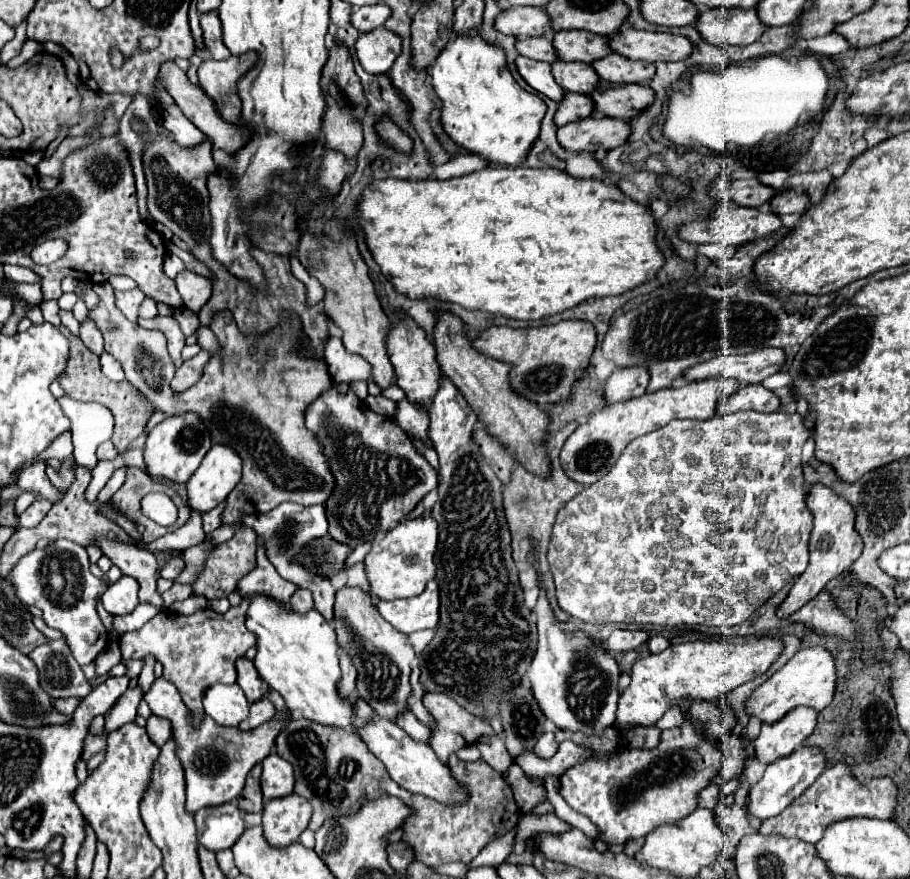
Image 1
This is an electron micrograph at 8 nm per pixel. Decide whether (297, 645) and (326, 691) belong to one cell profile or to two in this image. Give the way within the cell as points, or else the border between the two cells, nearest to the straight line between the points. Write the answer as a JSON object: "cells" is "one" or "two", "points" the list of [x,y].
{"cells":"one","points":[[316,668]]}

